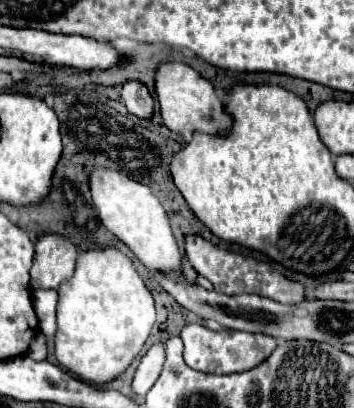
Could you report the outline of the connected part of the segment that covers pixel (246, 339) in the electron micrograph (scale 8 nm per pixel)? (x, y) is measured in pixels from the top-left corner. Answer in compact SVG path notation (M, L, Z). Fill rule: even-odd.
M198 323L186 325L180 333L184 341L184 361L188 367L204 373L214 373L214 375L226 375L226 373L242 373L258 363L262 363L278 345L274 337L266 335L254 335L254 333L244 333L244 331L210 331Z

